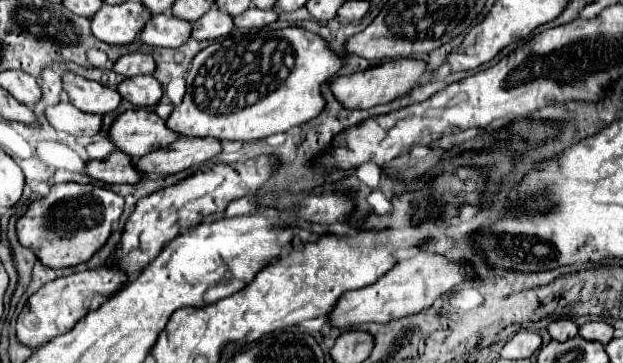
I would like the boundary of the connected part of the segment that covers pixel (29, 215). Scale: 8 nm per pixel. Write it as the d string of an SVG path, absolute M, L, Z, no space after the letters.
M53 184L49 194L33 200L17 220L19 242L33 250L49 268L67 268L87 262L111 236L111 224L123 214L123 198L95 184Z

